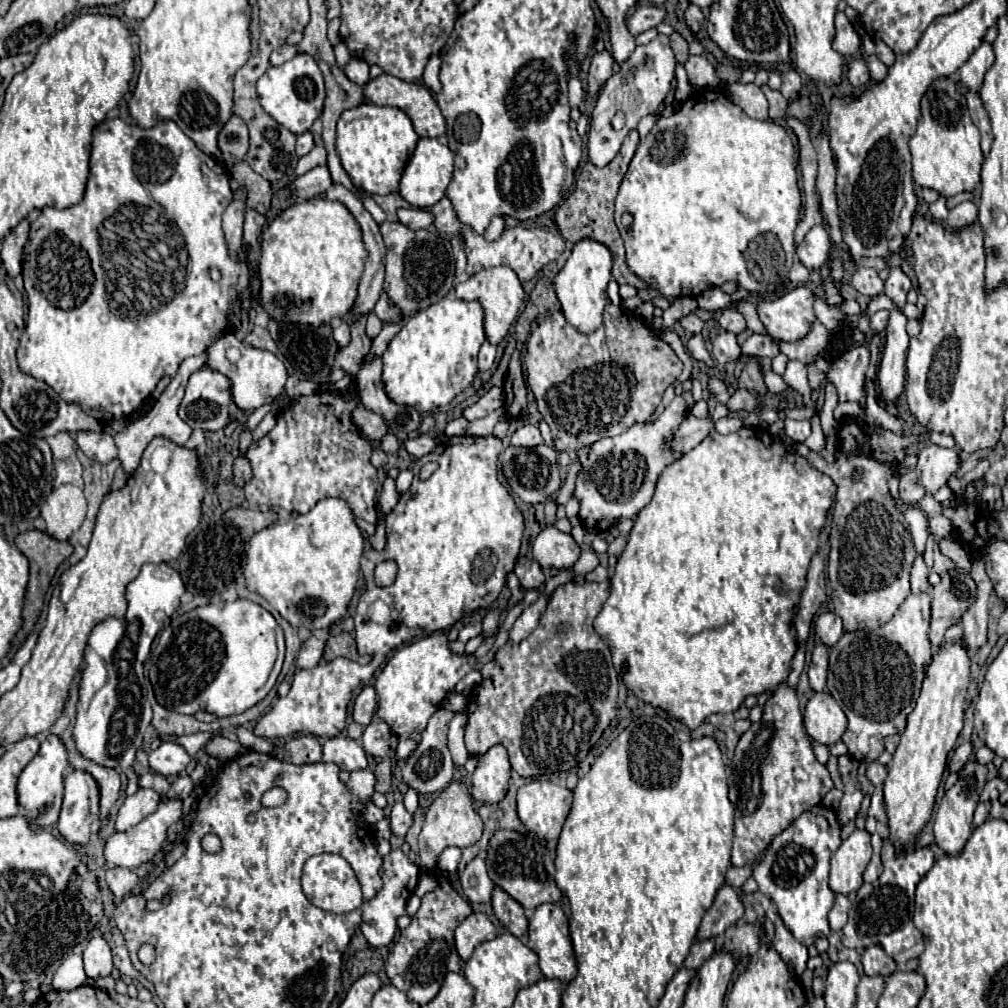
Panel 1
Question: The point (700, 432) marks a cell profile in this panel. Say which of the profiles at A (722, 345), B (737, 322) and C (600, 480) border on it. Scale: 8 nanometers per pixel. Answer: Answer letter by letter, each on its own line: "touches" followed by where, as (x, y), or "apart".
A: apart
B: apart
C: touches (674, 434)

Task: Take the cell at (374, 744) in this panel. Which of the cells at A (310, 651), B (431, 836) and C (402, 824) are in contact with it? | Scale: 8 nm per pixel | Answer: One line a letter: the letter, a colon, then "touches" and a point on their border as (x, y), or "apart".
A: apart
B: apart
C: apart

